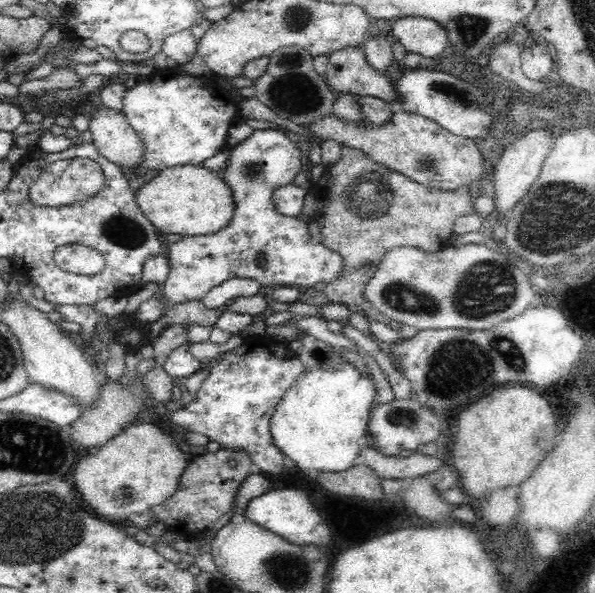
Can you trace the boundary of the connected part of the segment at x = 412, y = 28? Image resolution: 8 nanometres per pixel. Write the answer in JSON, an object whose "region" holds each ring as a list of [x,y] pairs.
{"region":[[[424,17],[397,18],[393,21],[391,32],[407,53],[437,57],[448,48],[444,29],[435,21]]]}

